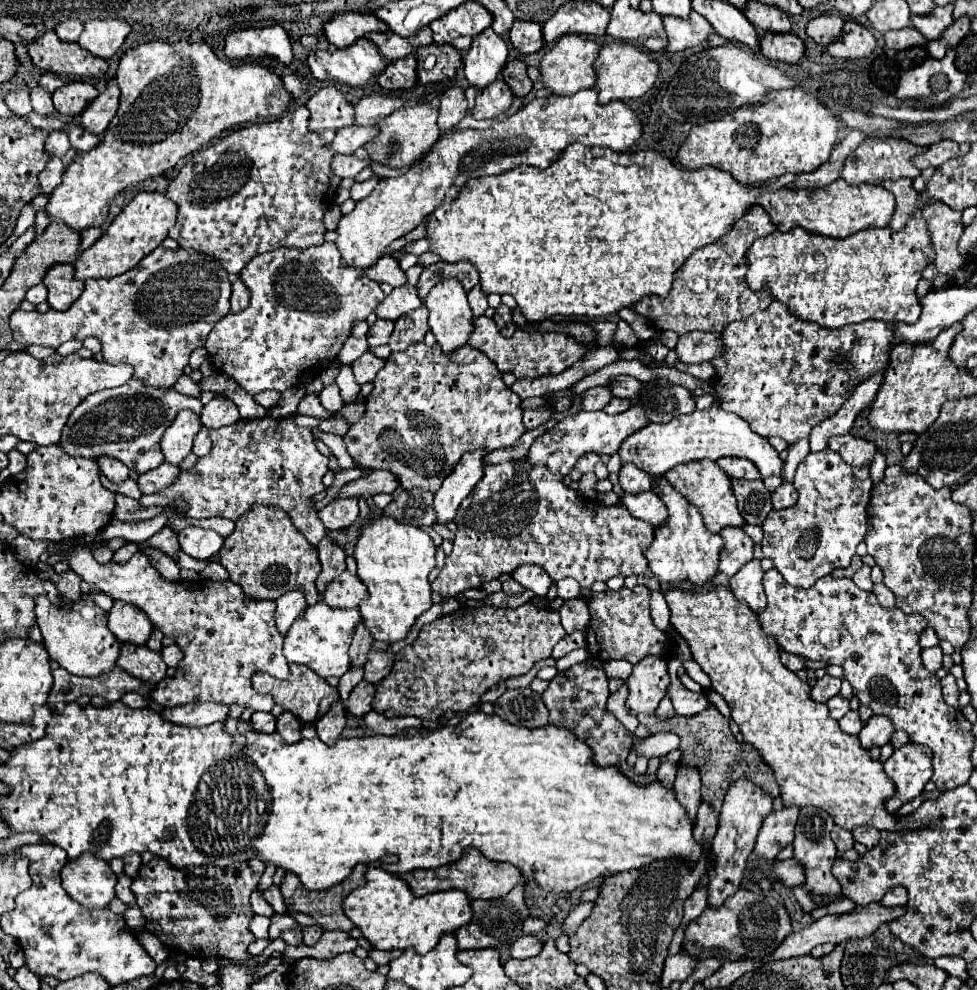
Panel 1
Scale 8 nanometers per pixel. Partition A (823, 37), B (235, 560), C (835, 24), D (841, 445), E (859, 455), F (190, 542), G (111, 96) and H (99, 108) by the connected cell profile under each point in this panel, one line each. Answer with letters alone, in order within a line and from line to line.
A C
B
D E
F
G H

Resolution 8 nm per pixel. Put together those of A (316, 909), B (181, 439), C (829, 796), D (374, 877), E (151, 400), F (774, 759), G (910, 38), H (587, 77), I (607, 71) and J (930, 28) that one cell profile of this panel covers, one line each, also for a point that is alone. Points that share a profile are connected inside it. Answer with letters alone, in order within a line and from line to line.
A
B
C F
D
E
G
H
I
J

